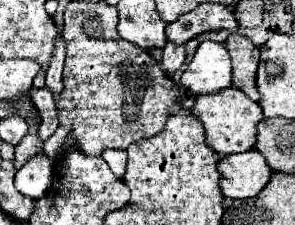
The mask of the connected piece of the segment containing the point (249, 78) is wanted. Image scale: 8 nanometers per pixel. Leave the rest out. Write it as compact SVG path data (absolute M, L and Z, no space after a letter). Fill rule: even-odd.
M230 34L224 42L230 60L232 60L232 86L242 90L248 98L258 102L256 92L256 64L258 64L258 48L240 34Z

